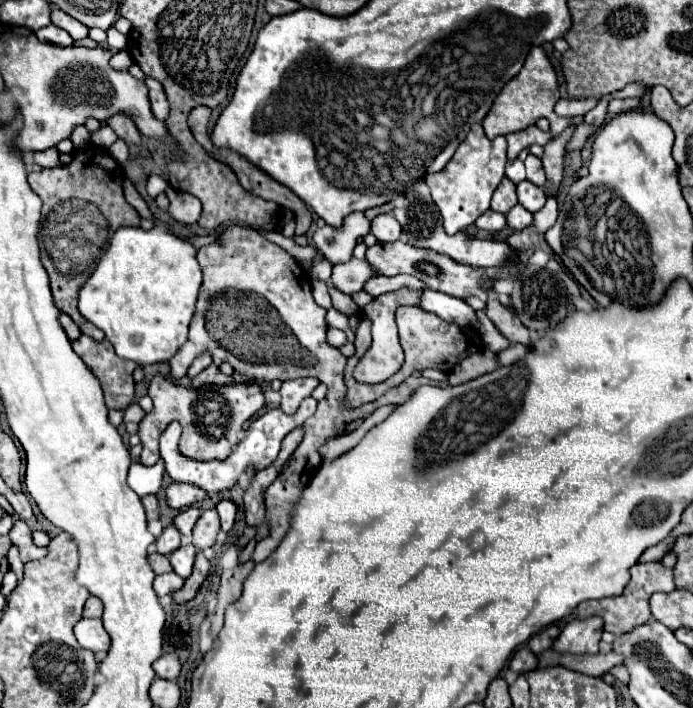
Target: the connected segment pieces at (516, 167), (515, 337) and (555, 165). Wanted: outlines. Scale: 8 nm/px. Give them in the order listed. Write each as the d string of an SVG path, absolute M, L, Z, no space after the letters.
M508 160L508 164L506 164L506 176L514 182L514 184L518 184L518 182L522 182L524 178L526 178L526 172L524 172L524 162L522 160Z
M488 298L486 312L488 312L488 318L496 324L496 328L510 340L510 344L516 344L516 342L530 344L528 328L520 322L520 318L516 318L516 310L502 306L496 298Z
M568 126L560 136L556 136L554 140L550 140L544 146L544 172L546 172L546 184L544 184L544 194L546 196L558 196L558 188L562 182L562 172L564 172L564 144L570 140L574 126Z

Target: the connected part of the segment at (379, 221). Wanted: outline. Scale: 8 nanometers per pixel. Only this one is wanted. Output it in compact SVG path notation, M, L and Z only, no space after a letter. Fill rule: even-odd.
M380 214L372 220L372 234L380 240L380 242L390 242L390 240L398 240L400 238L400 224L396 222L396 218L392 214Z

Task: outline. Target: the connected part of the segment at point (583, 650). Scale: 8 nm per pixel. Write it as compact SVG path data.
M600 616L574 618L560 632L558 640L554 642L554 650L570 654L596 654L602 632L604 632L604 620Z

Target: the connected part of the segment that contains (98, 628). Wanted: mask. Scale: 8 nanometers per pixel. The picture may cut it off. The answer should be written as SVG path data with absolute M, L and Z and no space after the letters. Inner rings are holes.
M82 618L76 626L74 626L74 634L76 640L82 648L92 650L98 658L102 658L108 648L110 648L110 636L102 626L102 620L90 620L90 618Z

